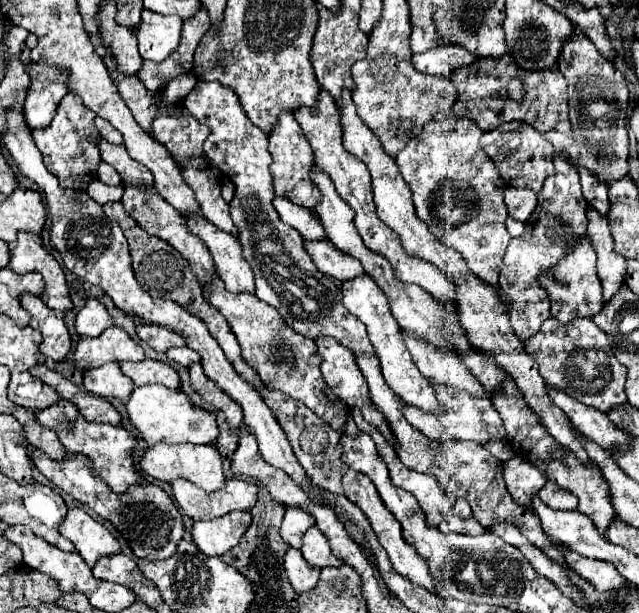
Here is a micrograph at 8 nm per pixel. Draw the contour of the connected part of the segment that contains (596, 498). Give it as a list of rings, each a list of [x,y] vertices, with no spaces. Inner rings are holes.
[[[565,451],[565,459],[561,459],[561,463],[549,463],[547,473],[579,499],[577,509],[593,519],[601,537],[605,537],[607,527],[617,517],[605,479],[597,479],[593,471],[585,471],[585,467],[581,467],[581,463],[577,463],[569,451]]]

